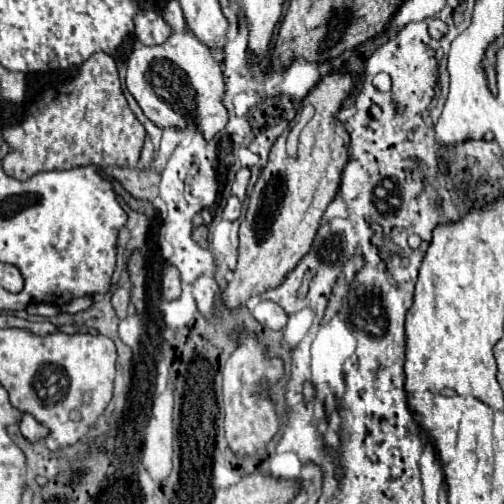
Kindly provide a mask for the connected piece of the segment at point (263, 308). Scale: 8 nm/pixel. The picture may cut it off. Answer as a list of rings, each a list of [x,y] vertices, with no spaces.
[[[259,303],[253,309],[253,317],[267,329],[283,329],[287,323],[287,313],[283,313],[283,309],[279,309],[279,305],[275,303]]]

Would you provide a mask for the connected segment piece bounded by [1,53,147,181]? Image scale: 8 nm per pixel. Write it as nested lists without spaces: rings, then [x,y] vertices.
[[[95,53],[81,65],[77,77],[73,77],[65,85],[63,93],[59,93],[49,101],[33,101],[21,123],[1,129],[1,137],[9,145],[9,153],[3,159],[3,169],[9,177],[25,181],[35,173],[53,171],[53,169],[75,169],[75,167],[87,167],[87,165],[137,167],[145,135],[147,133],[143,125],[137,121],[135,113],[129,109],[129,103],[121,91],[113,57],[109,57],[107,53]]]

